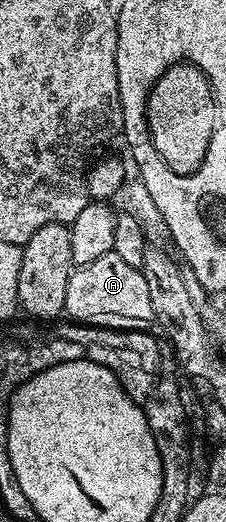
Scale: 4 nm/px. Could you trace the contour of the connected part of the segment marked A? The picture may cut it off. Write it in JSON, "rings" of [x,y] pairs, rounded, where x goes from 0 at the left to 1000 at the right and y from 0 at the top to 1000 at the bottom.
{"rings":[[[469,485],[447,489],[447,496],[412,496],[412,504],[319,513],[305,550],[288,550],[288,588],[279,600],[332,619],[438,619],[451,607],[531,607],[544,619],[615,619],[597,615],[686,615],[677,579],[659,567],[659,542],[642,542],[642,527],[628,515],[571,511],[571,504],[549,504],[535,489],[513,485]]]}

